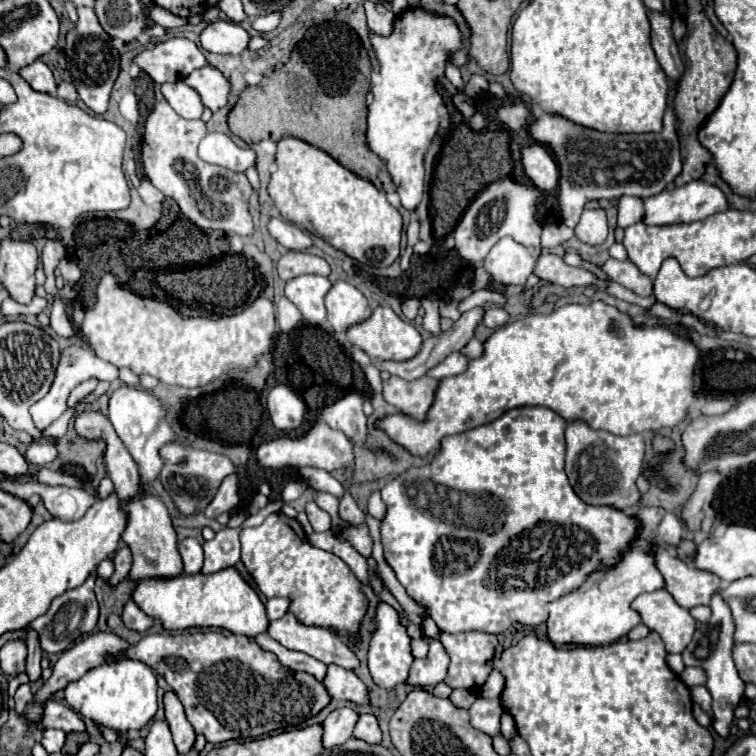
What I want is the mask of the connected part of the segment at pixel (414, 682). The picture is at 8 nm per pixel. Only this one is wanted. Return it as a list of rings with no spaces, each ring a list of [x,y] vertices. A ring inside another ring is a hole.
[[[434,640],[430,644],[428,656],[414,660],[410,674],[406,678],[406,684],[414,686],[414,688],[426,688],[426,686],[436,686],[438,682],[442,682],[446,678],[446,670],[448,670],[450,658],[444,652],[442,644],[438,640]]]

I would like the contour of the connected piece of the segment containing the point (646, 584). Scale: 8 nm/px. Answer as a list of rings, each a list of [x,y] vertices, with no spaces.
[[[652,506],[632,508],[628,514],[638,518],[638,534],[632,540],[630,548],[620,554],[620,562],[610,568],[596,570],[588,574],[584,584],[548,604],[548,638],[552,644],[584,644],[584,646],[604,646],[624,638],[636,624],[640,624],[640,614],[630,608],[632,600],[638,594],[654,592],[664,588],[664,578],[656,568],[654,544],[678,546],[682,542],[682,524],[680,520],[664,510]]]

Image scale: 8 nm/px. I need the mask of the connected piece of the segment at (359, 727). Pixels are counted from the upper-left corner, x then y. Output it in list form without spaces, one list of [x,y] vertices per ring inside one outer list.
[[[362,714],[354,726],[354,736],[368,744],[380,744],[382,732],[378,728],[378,720],[372,714]]]

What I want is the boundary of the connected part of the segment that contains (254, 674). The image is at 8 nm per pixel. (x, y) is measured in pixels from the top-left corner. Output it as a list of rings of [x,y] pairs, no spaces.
[[[148,634],[106,662],[118,662],[122,658],[142,660],[156,670],[180,698],[196,734],[204,734],[214,744],[300,726],[332,700],[324,684],[312,674],[298,672],[296,680],[294,672],[282,666],[276,654],[260,650],[252,638],[238,634]]]

